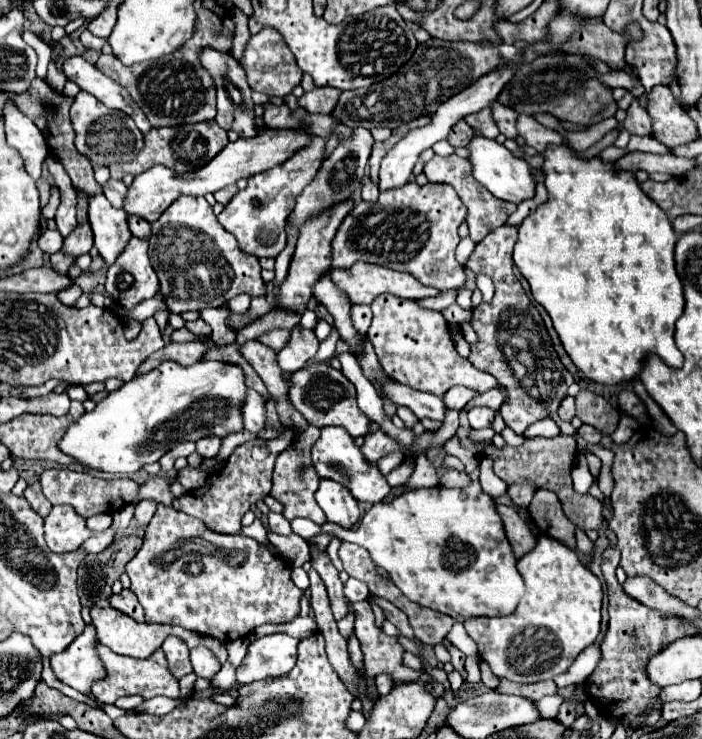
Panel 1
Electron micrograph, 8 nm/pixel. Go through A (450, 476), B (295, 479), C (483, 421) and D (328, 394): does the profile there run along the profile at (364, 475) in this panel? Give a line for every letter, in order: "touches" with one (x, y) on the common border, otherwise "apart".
A: apart
B: touches (310, 455)
C: apart
D: touches (339, 425)

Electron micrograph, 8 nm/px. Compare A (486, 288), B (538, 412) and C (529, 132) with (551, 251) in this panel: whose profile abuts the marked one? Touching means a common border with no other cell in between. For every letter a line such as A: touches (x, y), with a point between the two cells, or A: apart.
A: apart
B: touches (514, 245)
C: touches (554, 144)

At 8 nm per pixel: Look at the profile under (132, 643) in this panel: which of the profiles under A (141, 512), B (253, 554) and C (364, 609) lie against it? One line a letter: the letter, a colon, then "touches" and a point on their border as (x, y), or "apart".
A: apart
B: touches (175, 625)
C: apart

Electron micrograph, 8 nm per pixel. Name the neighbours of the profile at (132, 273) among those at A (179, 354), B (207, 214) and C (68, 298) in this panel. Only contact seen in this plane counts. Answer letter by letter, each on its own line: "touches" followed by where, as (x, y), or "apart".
A: apart
B: touches (152, 266)
C: apart

